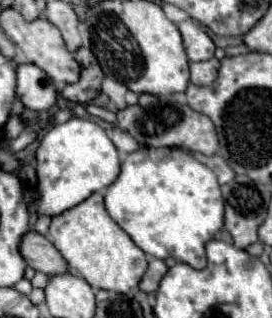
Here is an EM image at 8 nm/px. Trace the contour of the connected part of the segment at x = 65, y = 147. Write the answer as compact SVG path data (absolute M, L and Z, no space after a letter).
M71 117L61 125L53 125L39 141L37 149L37 215L57 217L67 209L83 203L95 191L109 187L119 175L117 149L105 131L89 121Z

